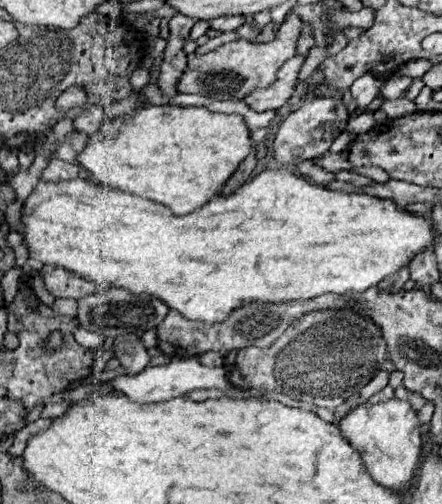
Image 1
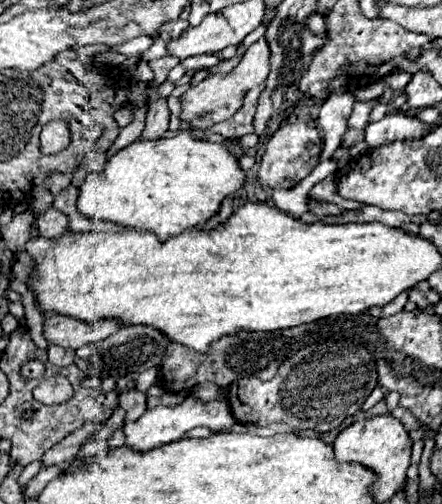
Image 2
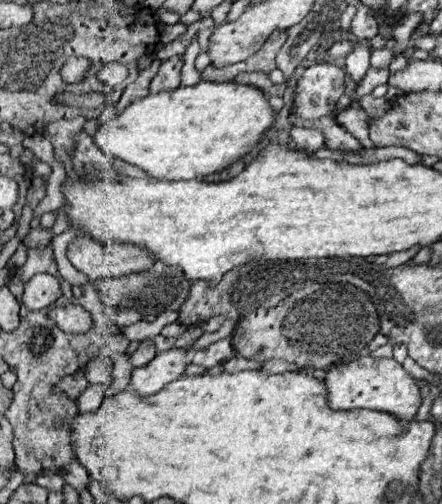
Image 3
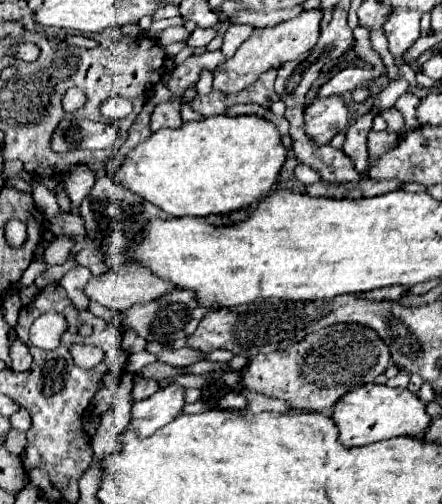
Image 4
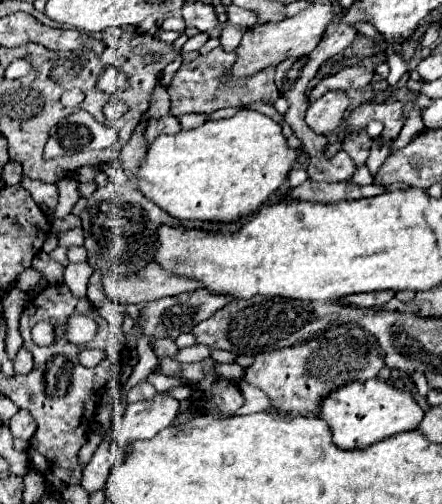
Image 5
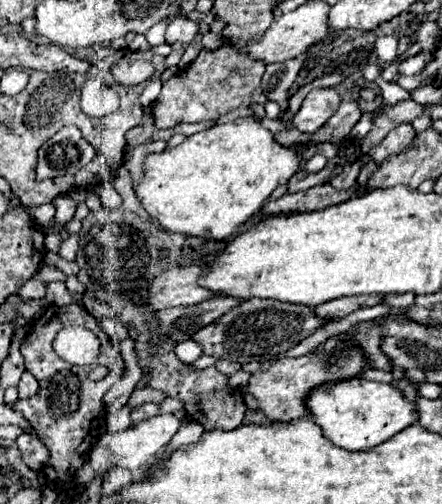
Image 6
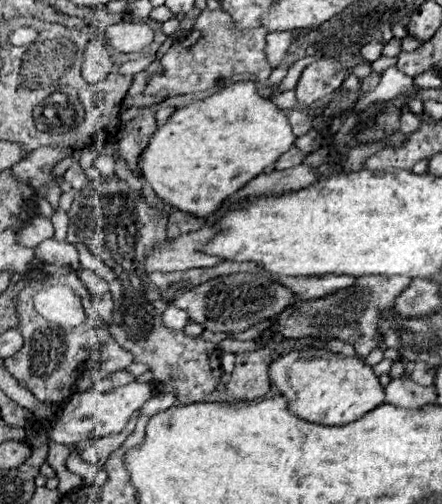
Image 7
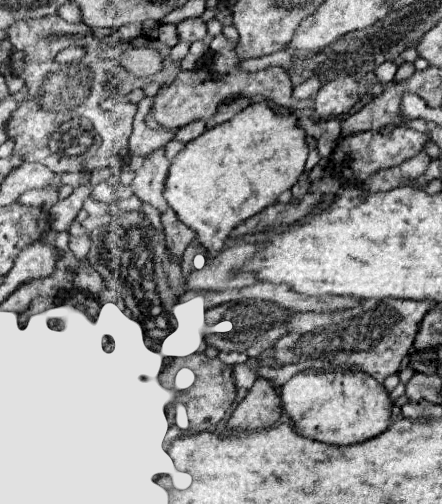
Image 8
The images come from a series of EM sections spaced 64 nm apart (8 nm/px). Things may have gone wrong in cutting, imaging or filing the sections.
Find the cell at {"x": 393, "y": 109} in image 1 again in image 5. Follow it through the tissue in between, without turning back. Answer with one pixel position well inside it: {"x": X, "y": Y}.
{"x": 441, "y": 114}

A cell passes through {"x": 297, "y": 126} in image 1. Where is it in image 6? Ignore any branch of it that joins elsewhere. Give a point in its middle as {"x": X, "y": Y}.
{"x": 319, "y": 105}

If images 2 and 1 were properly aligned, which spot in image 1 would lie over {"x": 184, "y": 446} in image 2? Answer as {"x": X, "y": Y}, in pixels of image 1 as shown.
{"x": 177, "y": 406}

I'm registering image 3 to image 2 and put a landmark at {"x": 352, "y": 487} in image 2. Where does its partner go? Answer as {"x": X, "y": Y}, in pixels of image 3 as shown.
{"x": 355, "y": 432}

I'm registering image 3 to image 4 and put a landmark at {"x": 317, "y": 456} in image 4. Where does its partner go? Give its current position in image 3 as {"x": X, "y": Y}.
{"x": 297, "y": 421}

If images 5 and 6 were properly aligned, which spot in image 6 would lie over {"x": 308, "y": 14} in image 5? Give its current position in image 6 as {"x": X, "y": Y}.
{"x": 289, "y": 19}

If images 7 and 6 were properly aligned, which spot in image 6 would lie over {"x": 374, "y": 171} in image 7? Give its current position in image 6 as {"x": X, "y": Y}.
{"x": 382, "y": 192}

